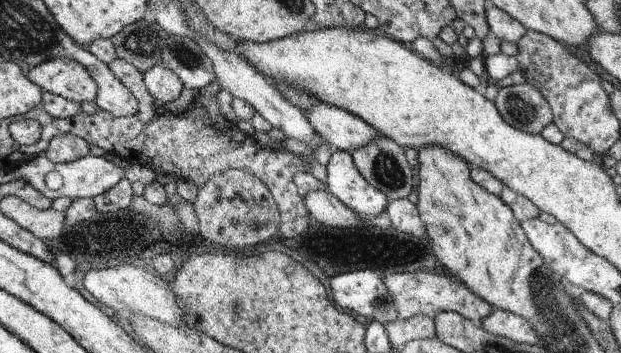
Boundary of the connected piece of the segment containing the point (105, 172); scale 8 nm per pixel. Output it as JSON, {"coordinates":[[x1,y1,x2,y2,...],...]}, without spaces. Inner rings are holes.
{"coordinates":[[41,154,34,156,26,163,20,164,16,171,17,176,50,199,68,196,72,200,93,199,98,194,111,190,119,182,119,178,124,178,125,174,123,169,105,159,104,156,91,155,81,157,79,160,70,163,54,163,47,156]]}

